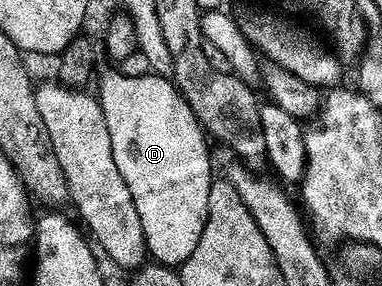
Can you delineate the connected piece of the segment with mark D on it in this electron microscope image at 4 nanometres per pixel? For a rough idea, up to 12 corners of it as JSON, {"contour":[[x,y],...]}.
{"contour":[[170,78],[97,98],[150,258],[197,249],[208,136]]}

